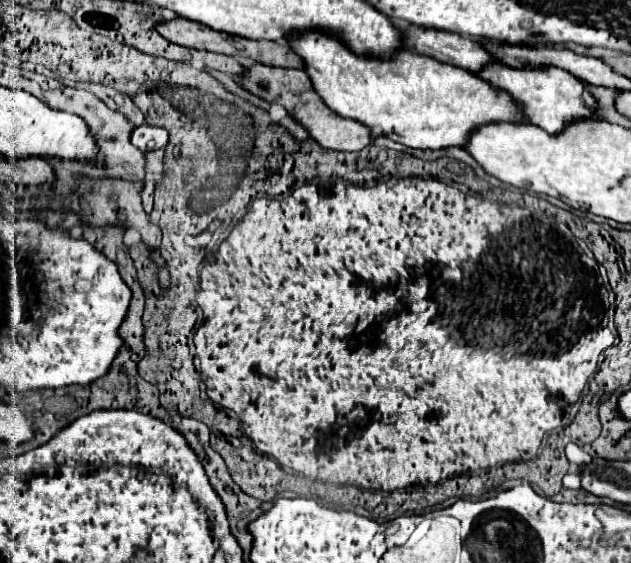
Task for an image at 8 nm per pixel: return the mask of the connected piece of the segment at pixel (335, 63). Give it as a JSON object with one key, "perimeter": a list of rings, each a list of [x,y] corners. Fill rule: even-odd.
{"perimeter":[[[308,31],[300,37],[294,37],[288,41],[290,47],[298,51],[298,55],[306,63],[306,73],[310,79],[314,79],[314,89],[318,95],[322,95],[324,103],[336,111],[342,117],[354,119],[364,123],[370,129],[376,129],[378,135],[390,137],[396,143],[402,143],[412,149],[448,149],[448,147],[466,147],[470,141],[470,135],[490,123],[528,123],[524,115],[524,107],[512,99],[510,93],[496,89],[490,85],[486,79],[448,65],[440,63],[434,57],[418,55],[410,49],[400,49],[396,51],[392,61],[380,61],[380,59],[370,59],[362,55],[354,55],[344,43],[338,39],[320,33],[320,31]]]}

